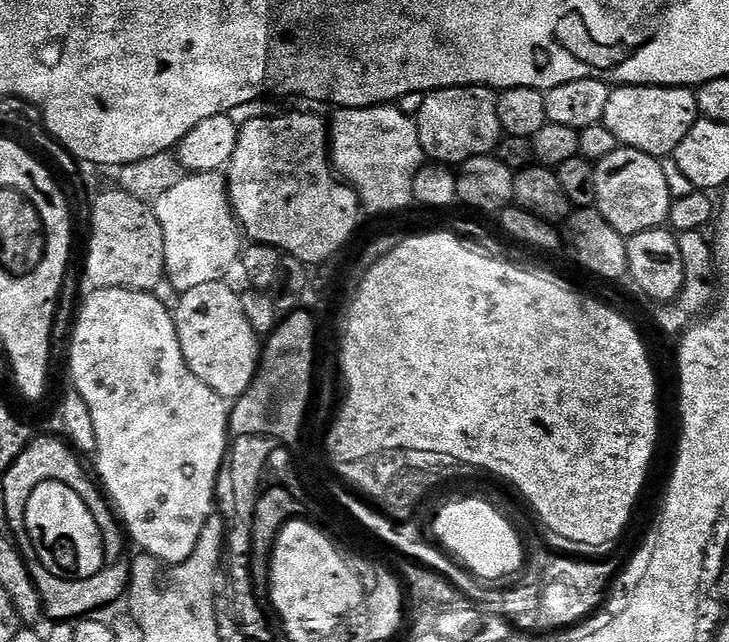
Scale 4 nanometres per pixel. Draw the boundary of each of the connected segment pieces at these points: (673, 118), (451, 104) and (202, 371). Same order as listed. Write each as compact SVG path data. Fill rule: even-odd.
M622 84L612 88L602 123L614 134L617 145L642 150L657 158L671 157L682 138L701 119L691 88L659 88L653 84Z
M483 84L437 88L427 93L422 110L414 118L425 157L445 166L459 166L475 156L495 153L502 139L496 98L497 93Z
M218 280L194 286L194 290L180 293L174 319L182 354L193 374L226 402L239 401L256 377L262 355L261 341L250 322L246 322L240 292Z

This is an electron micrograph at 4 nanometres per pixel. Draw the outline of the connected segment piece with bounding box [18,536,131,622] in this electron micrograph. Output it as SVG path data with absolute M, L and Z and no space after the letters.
M30 536L24 538L19 545L20 553L23 555L27 568L38 586L39 596L43 600L45 617L54 622L72 622L82 617L91 615L108 604L120 601L127 595L128 585L131 583L131 563L126 560L115 564L105 565L102 571L91 575L88 579L76 577L65 577L54 574L41 559L38 558L37 550L34 549L33 539Z

